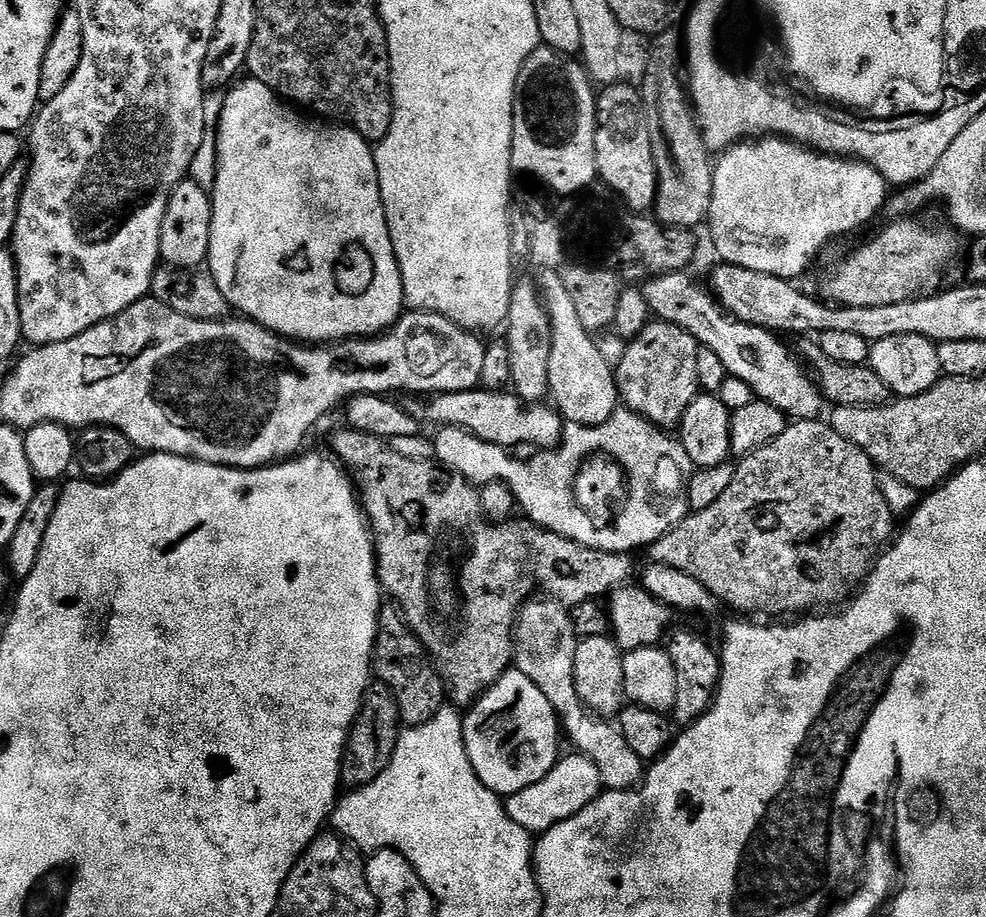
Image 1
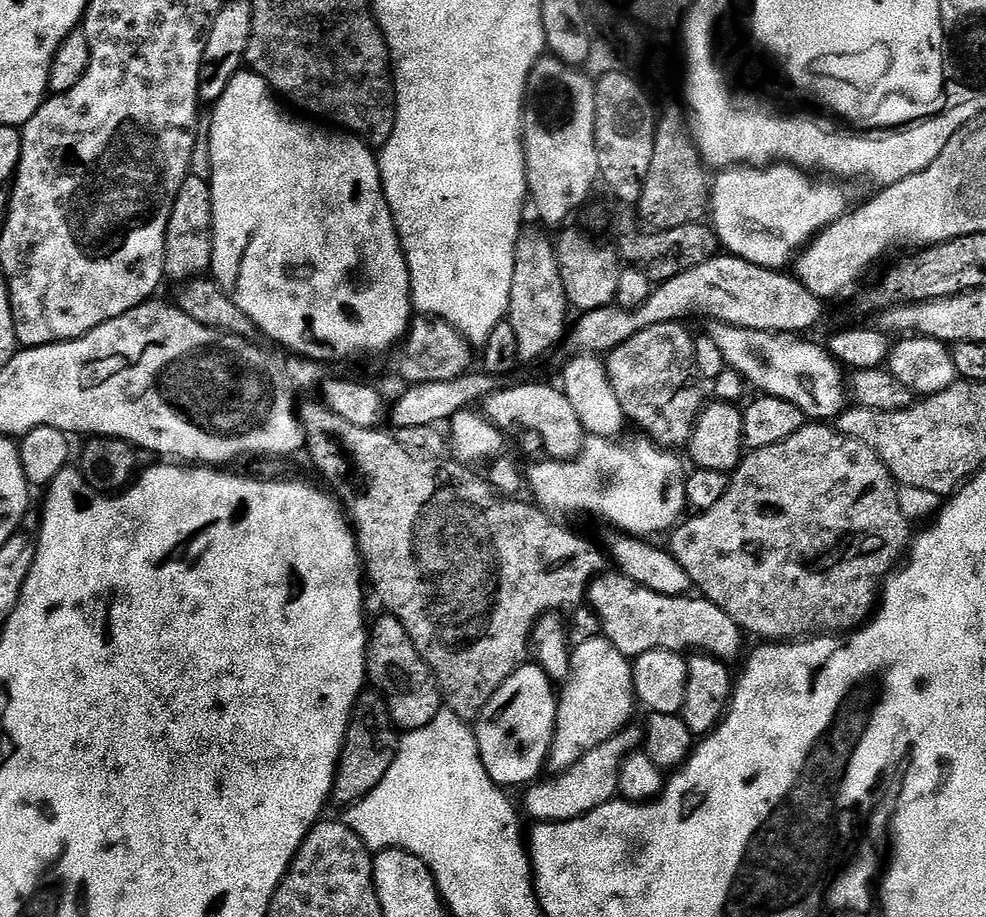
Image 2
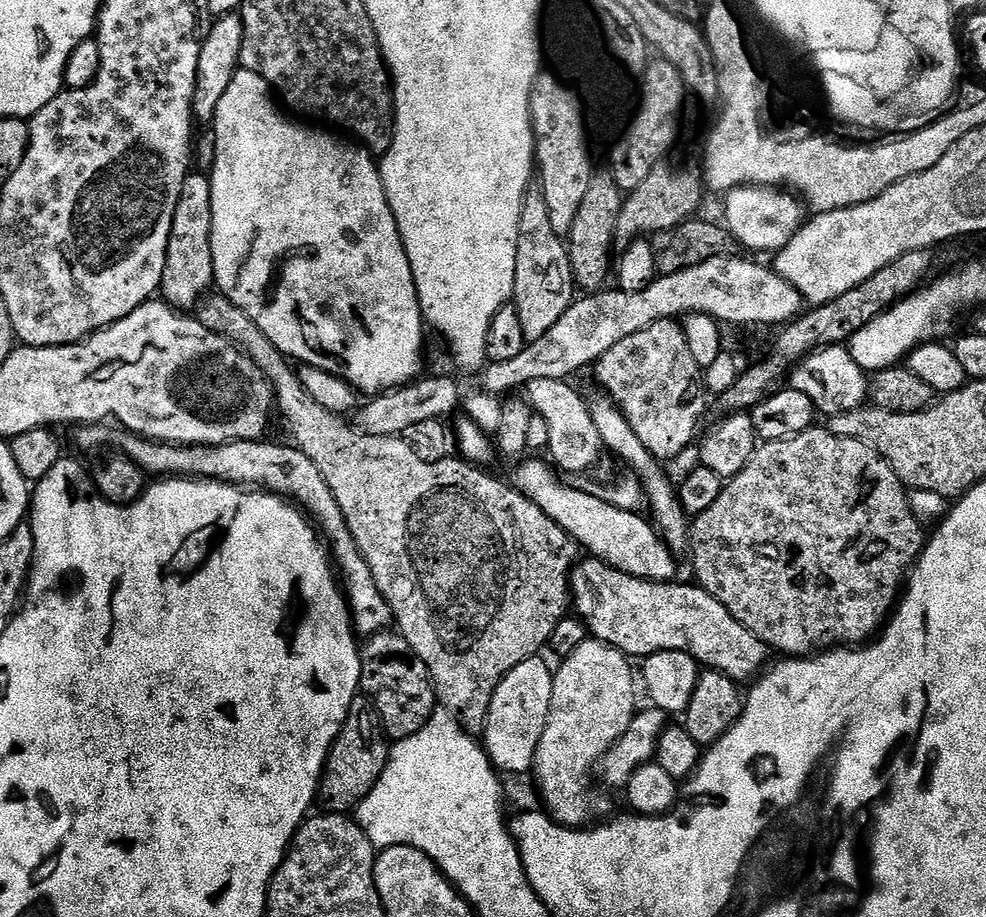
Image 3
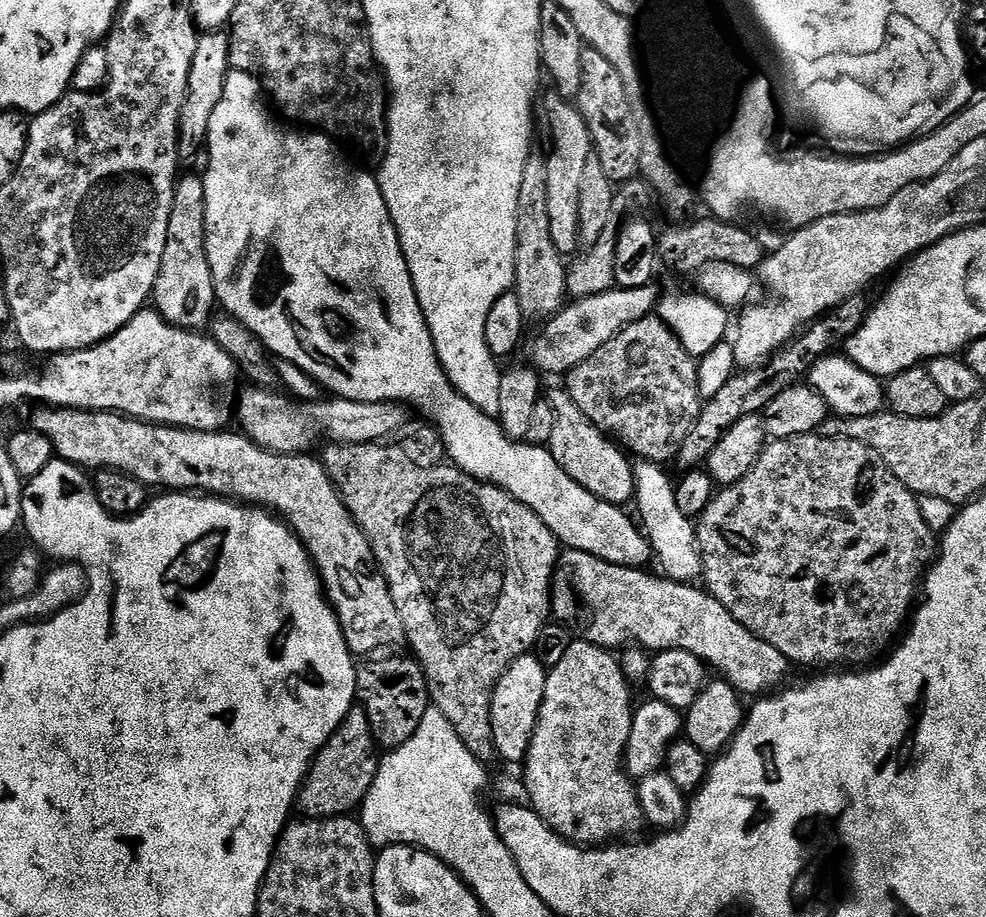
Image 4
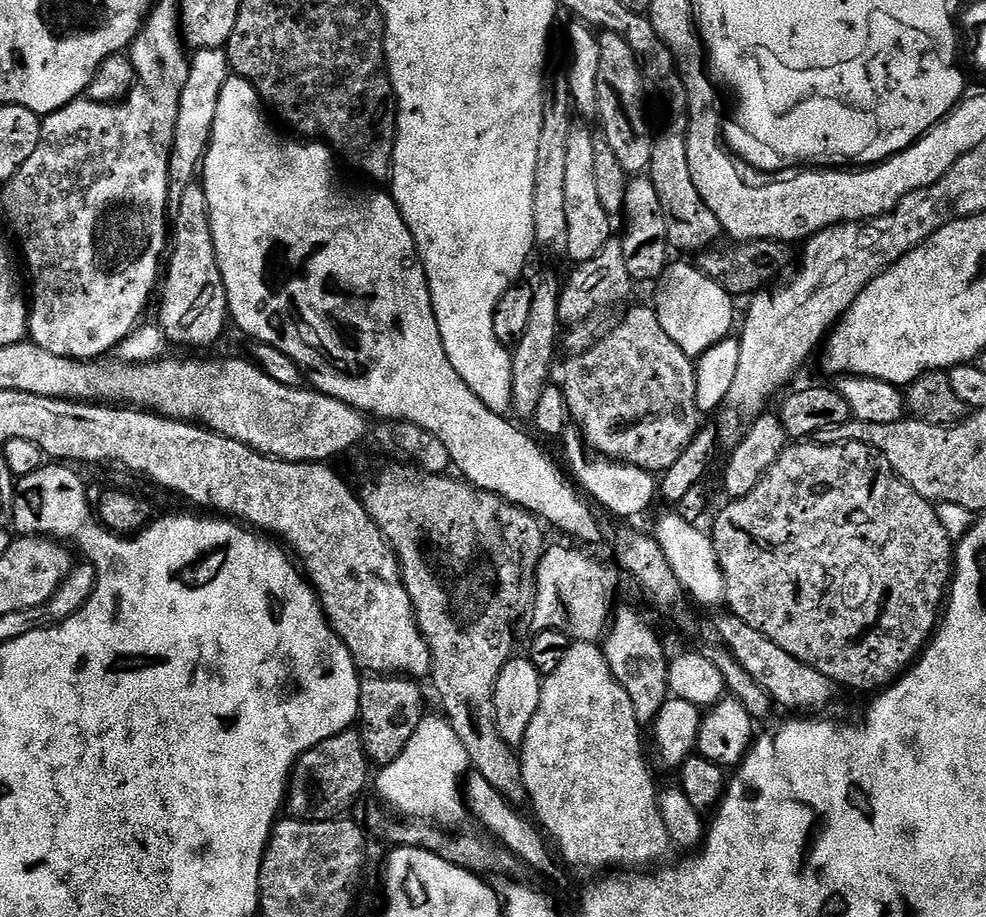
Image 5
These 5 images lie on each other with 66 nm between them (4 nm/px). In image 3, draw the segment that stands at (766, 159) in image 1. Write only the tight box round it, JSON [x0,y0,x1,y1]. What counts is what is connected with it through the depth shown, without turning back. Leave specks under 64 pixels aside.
[723,187,806,254]

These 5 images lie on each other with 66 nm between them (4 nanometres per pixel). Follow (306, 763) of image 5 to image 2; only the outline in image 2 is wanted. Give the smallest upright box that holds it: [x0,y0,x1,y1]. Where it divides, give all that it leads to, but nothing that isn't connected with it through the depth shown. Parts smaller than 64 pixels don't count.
[331,690,398,806]

